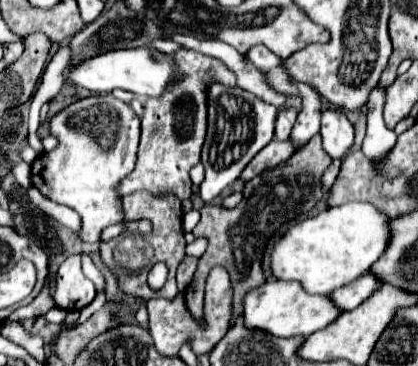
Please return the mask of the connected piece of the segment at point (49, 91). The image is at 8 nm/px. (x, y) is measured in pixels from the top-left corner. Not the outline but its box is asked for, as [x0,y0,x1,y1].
[28,46,70,146]

